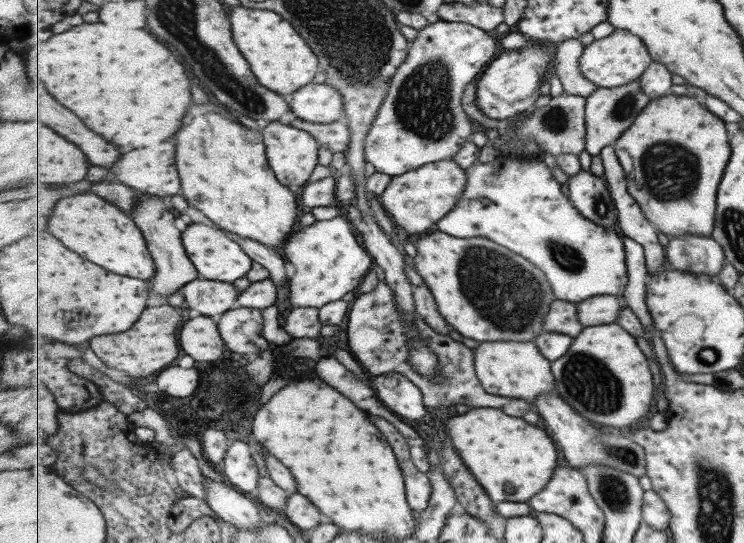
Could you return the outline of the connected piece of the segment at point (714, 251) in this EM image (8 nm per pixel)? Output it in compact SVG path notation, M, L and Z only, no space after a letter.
M686 234L681 237L671 237L667 245L669 262L688 273L710 274L719 279L718 274L727 262L722 244L713 236Z

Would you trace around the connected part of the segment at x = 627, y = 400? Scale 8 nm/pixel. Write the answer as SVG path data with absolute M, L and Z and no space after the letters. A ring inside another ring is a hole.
M619 323L586 327L573 339L569 352L554 362L557 394L588 421L629 426L643 420L655 400L655 380L635 335Z

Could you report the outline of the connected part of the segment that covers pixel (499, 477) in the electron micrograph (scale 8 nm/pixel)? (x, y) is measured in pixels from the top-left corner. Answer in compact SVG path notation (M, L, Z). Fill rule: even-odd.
M471 409L447 420L450 444L457 448L463 462L477 476L493 502L527 503L549 485L558 468L559 452L545 429L537 428L523 418L511 416L503 409Z

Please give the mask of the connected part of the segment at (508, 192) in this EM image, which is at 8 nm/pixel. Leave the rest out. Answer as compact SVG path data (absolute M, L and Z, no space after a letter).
M522 154L519 158L506 157L504 159L497 159L488 164L481 164L481 162L473 163L468 169L469 182L466 184L466 192L462 194L460 201L458 202L455 209L451 210L450 215L443 218L438 224L438 231L446 232L450 235L455 235L456 237L467 237L467 238L477 238L483 237L492 240L493 242L499 243L501 246L506 246L509 250L515 251L517 254L523 256L529 260L529 262L535 263L550 279L551 286L554 287L554 293L557 299L561 299L567 302L578 303L581 301L587 301L591 297L602 297L603 295L615 296L623 295L626 292L626 286L630 281L630 275L628 274L628 264L626 261L626 243L613 228L607 228L599 224L595 224L593 220L585 218L581 212L579 212L578 207L574 205L570 197L565 196L563 192L563 186L555 180L552 170L545 162L539 162L536 160L536 155Z

